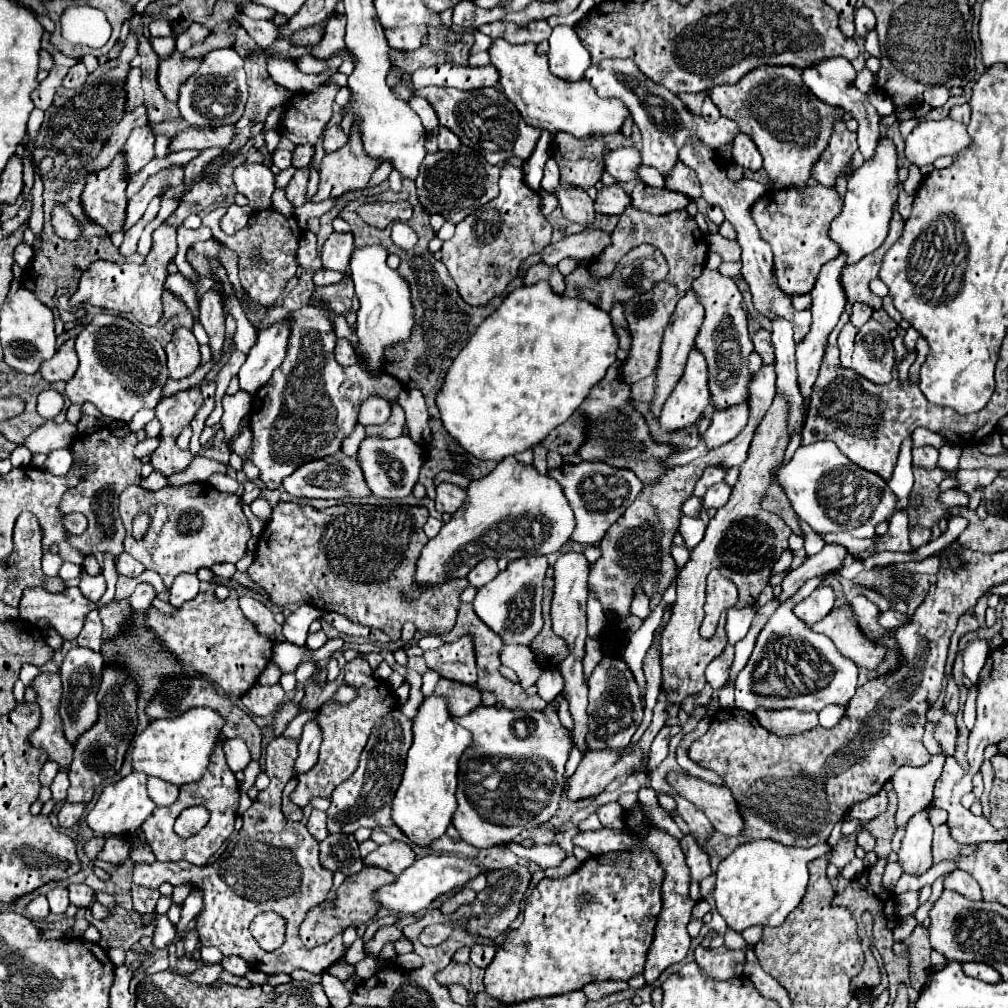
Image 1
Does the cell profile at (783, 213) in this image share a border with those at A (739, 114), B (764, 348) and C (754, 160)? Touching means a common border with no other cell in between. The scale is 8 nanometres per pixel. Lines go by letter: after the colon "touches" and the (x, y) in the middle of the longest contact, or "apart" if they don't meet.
A: touches (789, 188)
B: apart
C: apart

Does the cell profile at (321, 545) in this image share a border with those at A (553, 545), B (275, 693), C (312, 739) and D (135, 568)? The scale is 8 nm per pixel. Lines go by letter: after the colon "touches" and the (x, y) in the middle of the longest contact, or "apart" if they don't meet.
A: touches (430, 585)
B: apart
C: apart
D: apart

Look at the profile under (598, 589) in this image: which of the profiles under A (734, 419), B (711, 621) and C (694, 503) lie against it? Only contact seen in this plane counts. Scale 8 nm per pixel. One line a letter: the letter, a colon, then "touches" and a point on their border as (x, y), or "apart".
A: touches (742, 428)
B: apart
C: touches (684, 503)

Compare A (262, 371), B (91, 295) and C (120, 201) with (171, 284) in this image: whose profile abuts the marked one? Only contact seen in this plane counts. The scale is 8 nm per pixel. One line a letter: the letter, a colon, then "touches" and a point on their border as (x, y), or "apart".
A: apart
B: touches (164, 281)
C: apart

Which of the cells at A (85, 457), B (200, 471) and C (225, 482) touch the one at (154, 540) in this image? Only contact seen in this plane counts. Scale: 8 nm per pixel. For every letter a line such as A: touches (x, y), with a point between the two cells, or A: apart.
A: touches (118, 502)
B: touches (188, 483)
C: touches (218, 489)

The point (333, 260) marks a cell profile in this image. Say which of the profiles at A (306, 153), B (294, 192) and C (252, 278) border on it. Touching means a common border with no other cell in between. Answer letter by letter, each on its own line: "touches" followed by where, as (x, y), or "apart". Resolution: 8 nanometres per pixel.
A: apart
B: apart
C: apart

